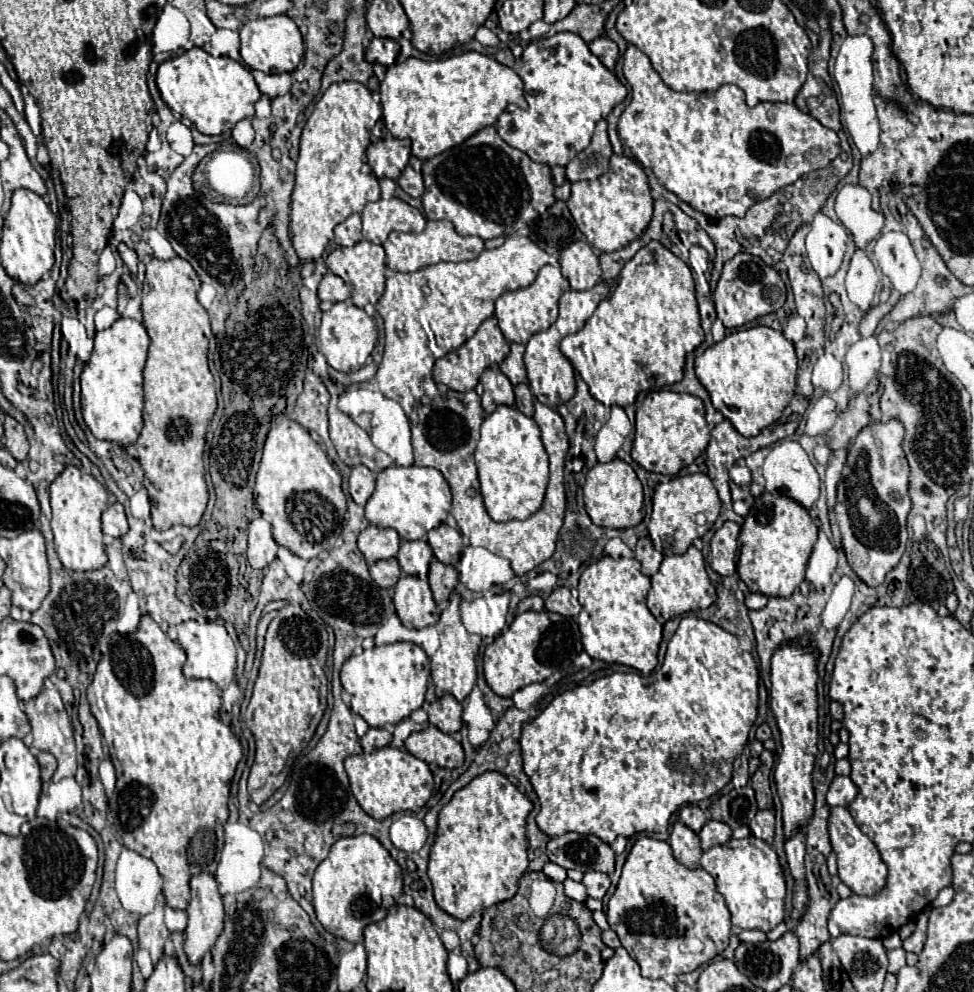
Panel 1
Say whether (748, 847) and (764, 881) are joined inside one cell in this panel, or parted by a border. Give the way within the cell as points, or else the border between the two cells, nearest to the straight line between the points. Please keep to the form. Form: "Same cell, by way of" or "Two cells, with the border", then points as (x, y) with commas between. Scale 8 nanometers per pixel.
Same cell, by way of (751, 866), (764, 878)

